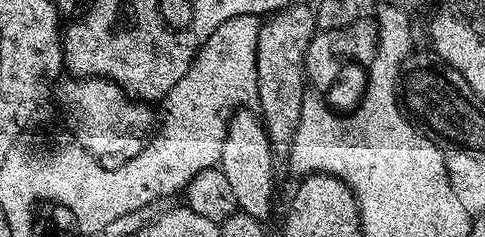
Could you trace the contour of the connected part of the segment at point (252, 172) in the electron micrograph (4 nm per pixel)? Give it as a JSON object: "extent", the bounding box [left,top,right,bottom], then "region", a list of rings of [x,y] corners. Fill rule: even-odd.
{"extent":[218,110,276,221],"region":[[[244,110],[233,111],[232,118],[228,120],[218,166],[222,173],[226,173],[226,181],[230,185],[230,190],[234,192],[237,208],[250,217],[264,221],[272,211],[273,176],[276,173],[272,165],[274,162],[272,142],[268,139],[259,114],[255,110]]]}

